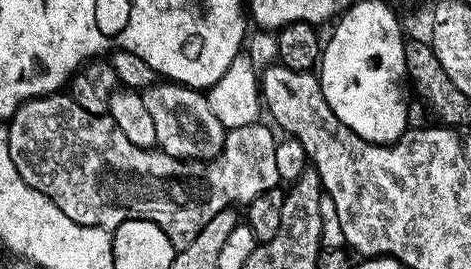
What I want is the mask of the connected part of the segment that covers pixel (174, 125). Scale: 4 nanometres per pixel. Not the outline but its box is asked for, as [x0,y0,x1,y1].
[141,82,226,162]

